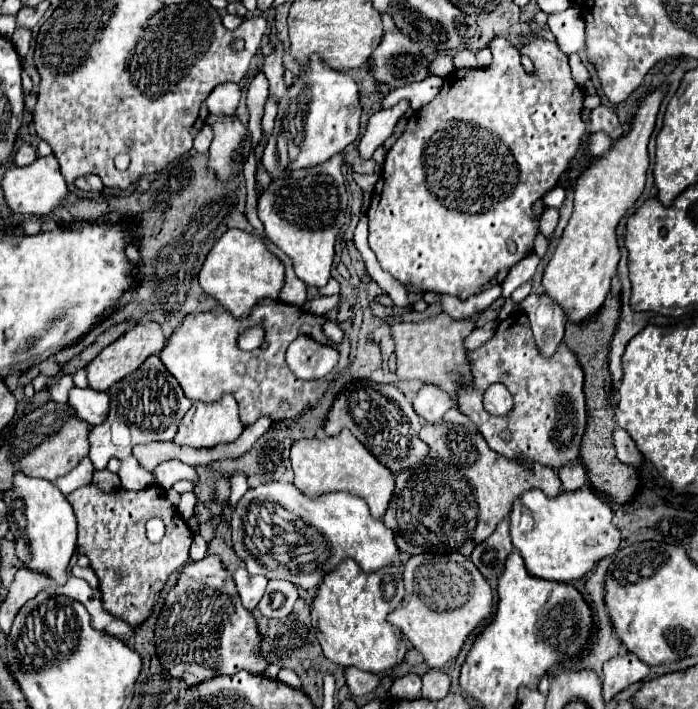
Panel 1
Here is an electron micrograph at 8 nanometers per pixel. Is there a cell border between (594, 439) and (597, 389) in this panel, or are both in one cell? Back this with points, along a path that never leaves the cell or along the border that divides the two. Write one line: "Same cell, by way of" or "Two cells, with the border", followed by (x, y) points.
Same cell, by way of (607, 417)

